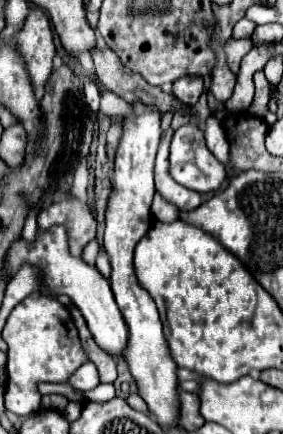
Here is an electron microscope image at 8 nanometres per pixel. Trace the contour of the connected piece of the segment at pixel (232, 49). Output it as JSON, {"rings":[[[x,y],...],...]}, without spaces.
{"rings":[[[228,38],[226,44],[224,44],[224,52],[226,52],[226,60],[228,60],[228,66],[232,68],[234,74],[238,74],[238,68],[240,68],[240,60],[242,56],[248,54],[248,50],[252,48],[252,40],[250,38],[242,38],[242,40],[234,40],[234,38]]]}

